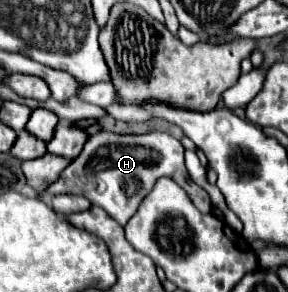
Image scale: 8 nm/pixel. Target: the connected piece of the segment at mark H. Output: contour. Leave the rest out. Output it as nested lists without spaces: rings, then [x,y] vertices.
[[[97,132],[89,136],[83,152],[61,172],[59,180],[53,182],[45,194],[79,194],[85,196],[91,204],[101,206],[113,220],[121,226],[129,222],[135,214],[143,198],[153,190],[157,178],[169,176],[181,188],[185,188],[197,208],[207,214],[211,212],[211,198],[209,194],[197,186],[185,168],[185,148],[179,140],[175,140],[167,132],[147,132],[147,134],[113,134],[113,132]]]

